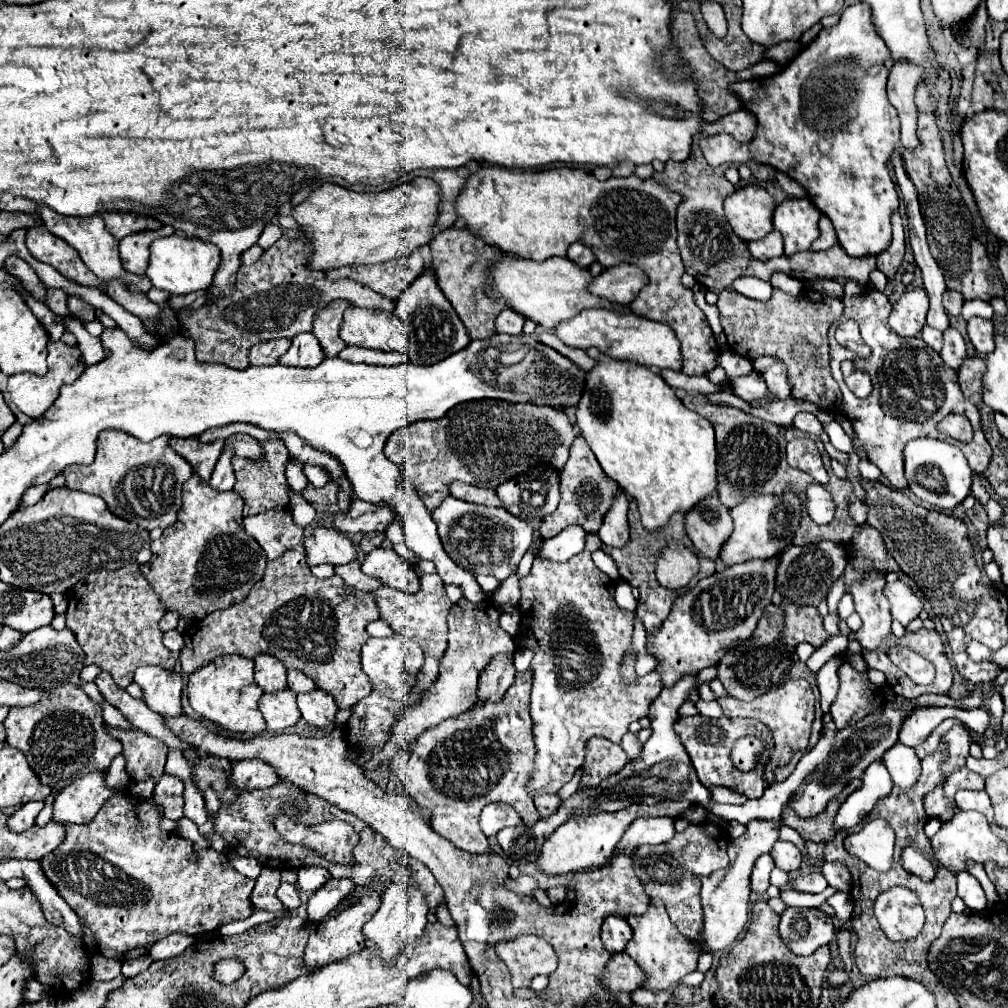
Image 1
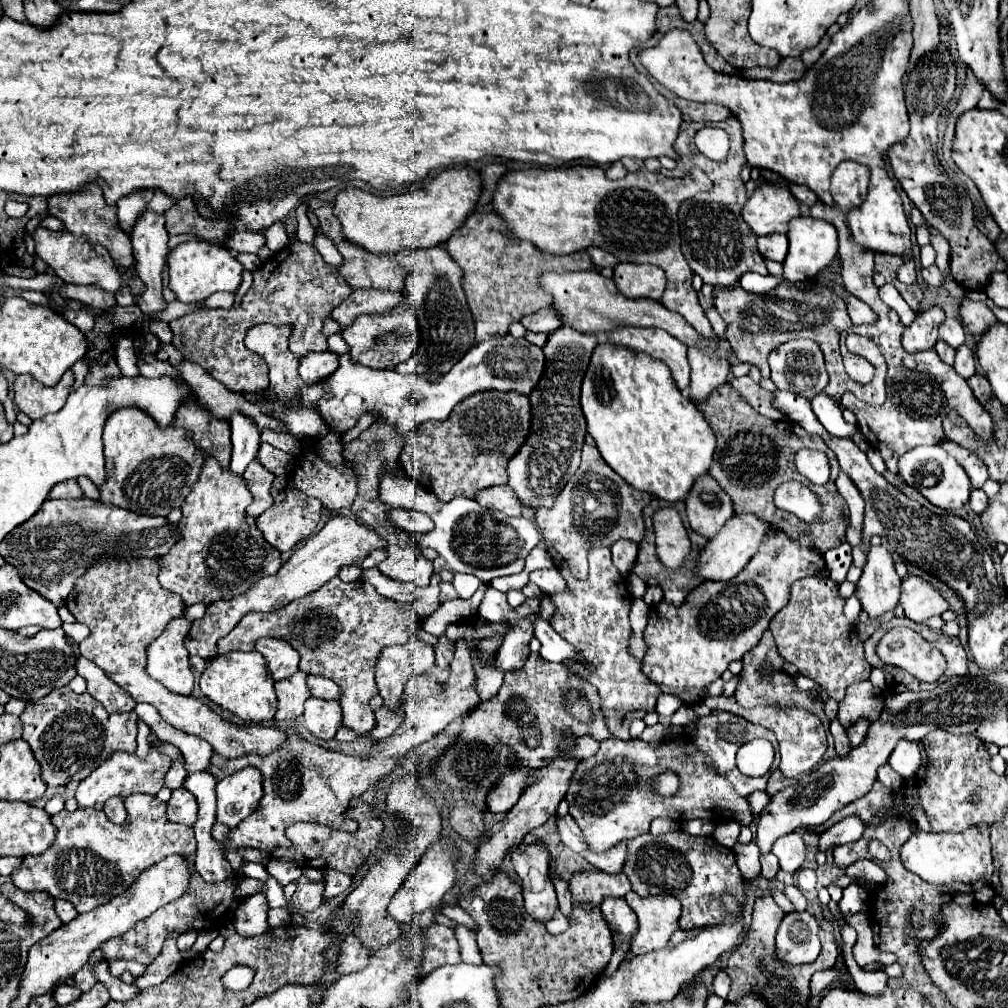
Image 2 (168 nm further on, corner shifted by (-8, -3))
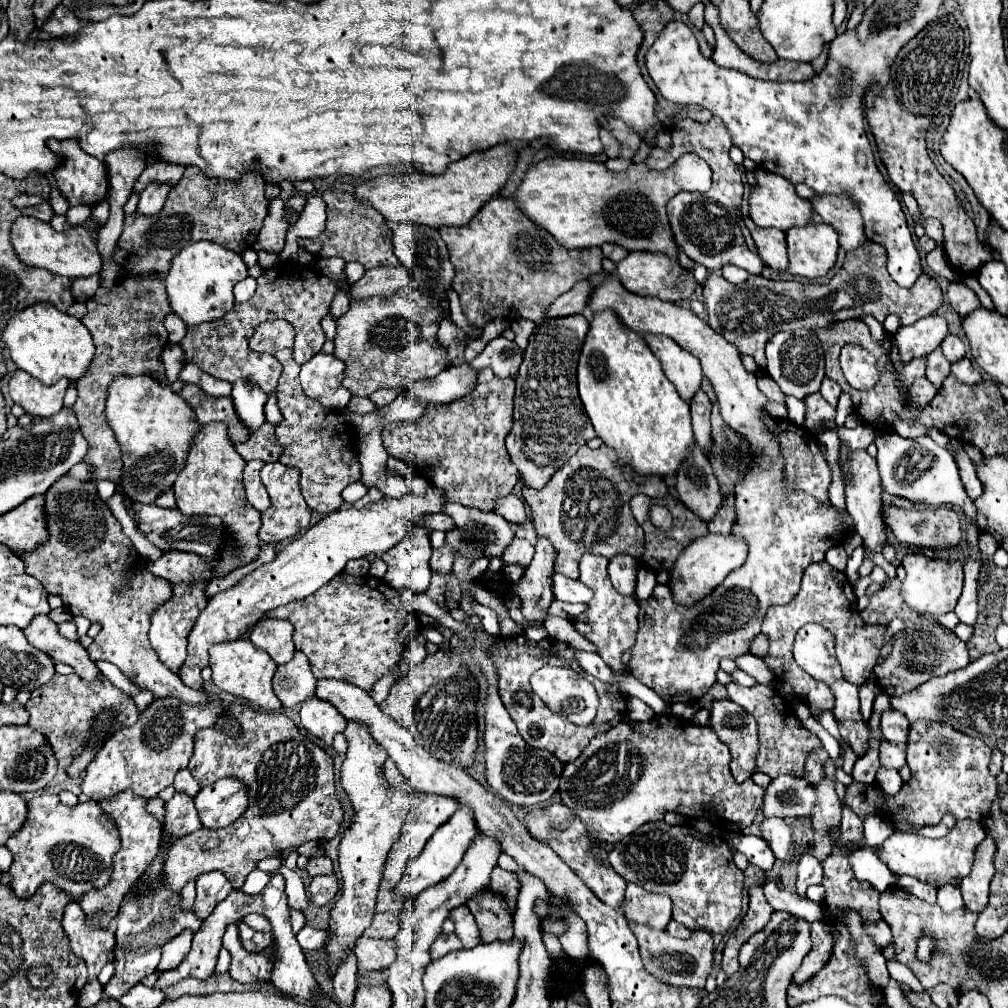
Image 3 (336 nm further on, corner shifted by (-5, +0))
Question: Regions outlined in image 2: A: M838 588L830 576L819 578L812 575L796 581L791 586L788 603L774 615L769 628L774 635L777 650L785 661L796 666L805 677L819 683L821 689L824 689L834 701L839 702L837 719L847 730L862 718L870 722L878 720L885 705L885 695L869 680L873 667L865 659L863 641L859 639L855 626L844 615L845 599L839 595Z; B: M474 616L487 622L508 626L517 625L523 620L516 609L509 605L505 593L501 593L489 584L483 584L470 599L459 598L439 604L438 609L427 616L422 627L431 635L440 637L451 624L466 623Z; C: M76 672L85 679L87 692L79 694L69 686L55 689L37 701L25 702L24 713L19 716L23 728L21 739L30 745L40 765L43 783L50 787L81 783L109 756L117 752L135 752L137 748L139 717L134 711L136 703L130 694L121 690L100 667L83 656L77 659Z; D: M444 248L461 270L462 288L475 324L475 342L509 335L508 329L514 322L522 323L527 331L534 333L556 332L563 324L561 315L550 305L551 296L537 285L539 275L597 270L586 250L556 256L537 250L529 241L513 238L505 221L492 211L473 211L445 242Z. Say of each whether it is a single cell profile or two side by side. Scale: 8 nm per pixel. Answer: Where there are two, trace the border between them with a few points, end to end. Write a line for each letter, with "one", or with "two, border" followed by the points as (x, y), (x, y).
A: two, border (868, 680), (864, 679), (850, 684), (845, 689), (844, 695), (839, 702)
B: two, border (486, 585), (483, 588), (484, 594), (477, 606), (476, 615)
C: two, border (87, 691), (108, 711), (133, 711)
D: two, border (550, 305), (525, 314), (520, 321)

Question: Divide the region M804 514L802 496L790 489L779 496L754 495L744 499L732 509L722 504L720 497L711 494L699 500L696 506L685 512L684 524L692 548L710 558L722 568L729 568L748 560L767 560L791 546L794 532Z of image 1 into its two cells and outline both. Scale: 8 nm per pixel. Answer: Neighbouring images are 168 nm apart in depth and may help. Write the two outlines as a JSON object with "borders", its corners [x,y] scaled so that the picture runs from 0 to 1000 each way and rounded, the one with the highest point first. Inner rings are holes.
{"borders":[[[[784,485],[773,492],[748,491],[738,495],[735,500],[723,505],[727,516],[727,526],[716,539],[713,557],[716,563],[723,563],[742,556],[761,556],[776,549],[781,542],[785,542],[788,528],[793,523],[798,503],[796,492]]],[[[705,490],[693,496],[690,502],[680,508],[679,520],[687,544],[708,559],[714,560],[716,539],[727,526],[727,516],[714,493]]]]}

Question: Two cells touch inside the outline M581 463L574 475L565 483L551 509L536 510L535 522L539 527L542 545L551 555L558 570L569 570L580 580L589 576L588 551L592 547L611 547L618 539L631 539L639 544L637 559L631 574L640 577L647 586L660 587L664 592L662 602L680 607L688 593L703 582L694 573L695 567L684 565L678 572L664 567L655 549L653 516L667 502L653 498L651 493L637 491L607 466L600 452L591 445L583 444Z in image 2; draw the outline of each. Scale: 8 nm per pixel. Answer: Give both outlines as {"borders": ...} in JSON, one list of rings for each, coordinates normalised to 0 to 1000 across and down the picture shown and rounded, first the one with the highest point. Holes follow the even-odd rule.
{"borders":[[[[578,440],[576,459],[561,479],[547,505],[532,506],[538,541],[547,551],[554,565],[564,565],[575,575],[584,571],[583,547],[587,543],[606,543],[613,535],[626,535],[635,540],[639,536],[640,519],[637,507],[646,499],[646,489],[632,487],[602,462],[595,448]]],[[[648,494],[646,499],[640,503],[637,507],[639,519],[640,519],[640,531],[639,536],[634,540],[634,546],[632,550],[632,555],[627,562],[626,569],[635,572],[637,576],[640,576],[642,581],[645,582],[655,582],[657,587],[659,587],[659,592],[657,592],[657,597],[659,599],[667,600],[668,602],[675,602],[677,598],[679,598],[683,588],[688,586],[690,581],[693,581],[695,577],[697,577],[697,572],[690,570],[688,568],[689,563],[685,563],[685,561],[679,561],[676,565],[673,567],[666,566],[666,564],[662,564],[659,563],[659,560],[655,557],[652,547],[650,545],[650,530],[649,530],[649,522],[648,522],[648,512],[652,506],[658,504],[658,502],[662,502],[662,498],[657,498],[656,495]]]]}

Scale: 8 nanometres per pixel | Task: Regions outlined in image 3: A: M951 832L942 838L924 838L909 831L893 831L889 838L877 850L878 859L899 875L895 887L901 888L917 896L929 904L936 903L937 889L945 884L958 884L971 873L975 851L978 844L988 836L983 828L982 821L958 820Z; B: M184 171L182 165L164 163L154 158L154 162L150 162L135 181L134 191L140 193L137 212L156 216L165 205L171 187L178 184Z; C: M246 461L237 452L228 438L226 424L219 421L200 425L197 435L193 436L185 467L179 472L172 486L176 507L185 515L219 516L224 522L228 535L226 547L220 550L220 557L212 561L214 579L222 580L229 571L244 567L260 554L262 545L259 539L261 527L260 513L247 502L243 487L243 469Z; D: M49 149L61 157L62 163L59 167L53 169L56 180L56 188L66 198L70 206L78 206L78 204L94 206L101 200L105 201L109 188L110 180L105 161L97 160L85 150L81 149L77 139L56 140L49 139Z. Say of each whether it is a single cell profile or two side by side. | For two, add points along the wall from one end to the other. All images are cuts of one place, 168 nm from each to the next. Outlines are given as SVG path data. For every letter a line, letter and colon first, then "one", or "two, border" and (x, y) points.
A: two, border (899, 875), (901, 873), (912, 875), (936, 887)
B: two, border (170, 187), (166, 182), (154, 181), (148, 183), (139, 192)
C: one
D: one

